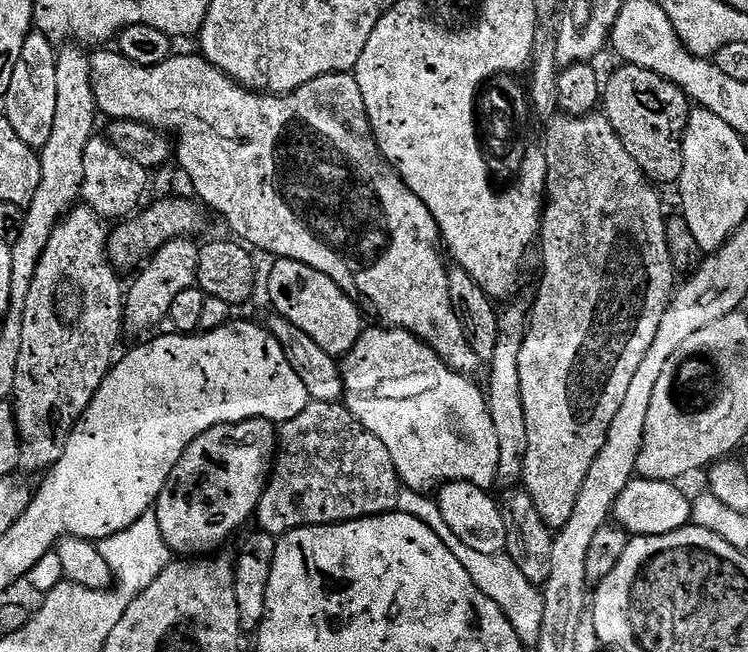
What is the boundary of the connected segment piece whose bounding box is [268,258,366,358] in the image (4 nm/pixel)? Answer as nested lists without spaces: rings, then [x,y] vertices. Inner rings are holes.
[[[280,258],[272,268],[272,277],[268,280],[268,292],[272,300],[305,332],[311,343],[329,352],[337,358],[347,357],[358,338],[366,331],[364,316],[358,305],[352,301],[353,293],[344,292],[344,288],[335,280],[331,271],[315,268],[301,260]]]

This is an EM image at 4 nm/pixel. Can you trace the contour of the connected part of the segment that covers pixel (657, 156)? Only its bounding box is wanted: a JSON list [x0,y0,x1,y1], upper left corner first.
[602,64,690,182]

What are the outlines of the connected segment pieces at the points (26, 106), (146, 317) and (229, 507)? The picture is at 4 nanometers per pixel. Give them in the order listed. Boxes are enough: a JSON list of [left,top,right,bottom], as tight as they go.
[[9,28,59,138],[124,235,200,329],[154,418,278,554]]

